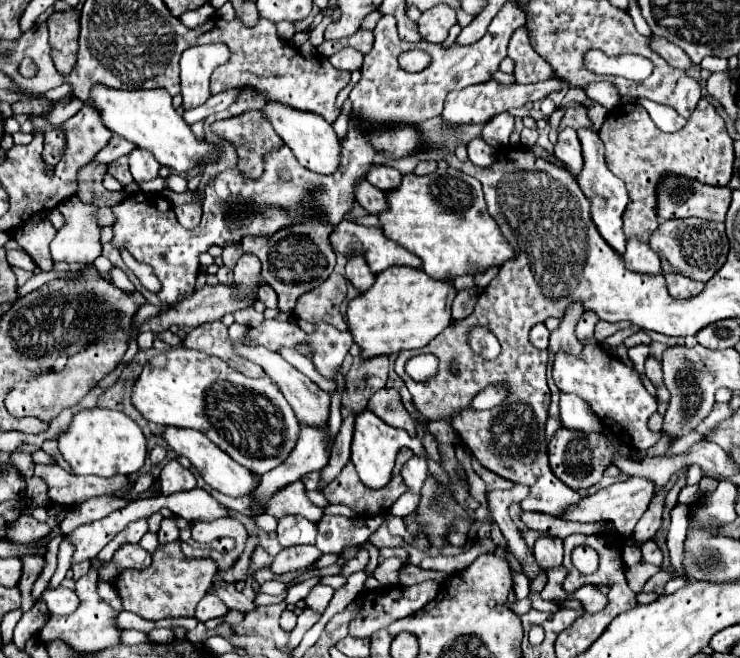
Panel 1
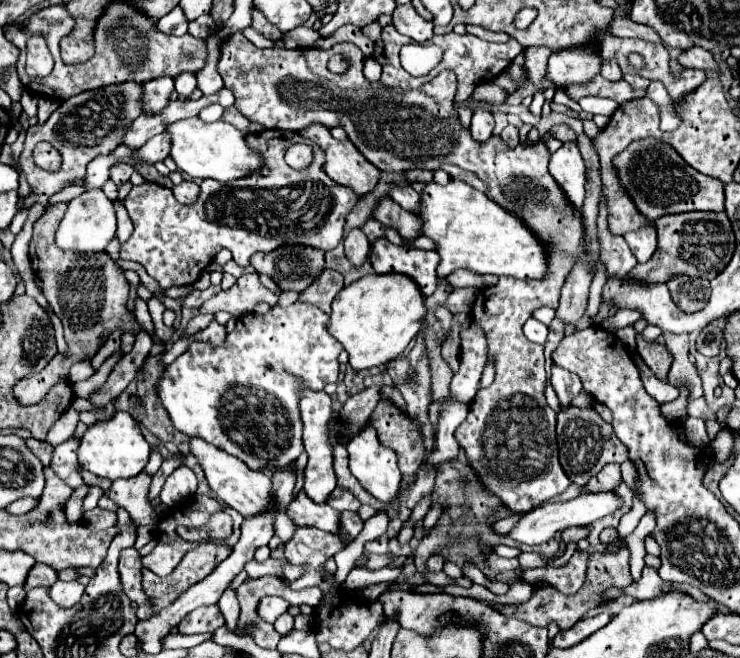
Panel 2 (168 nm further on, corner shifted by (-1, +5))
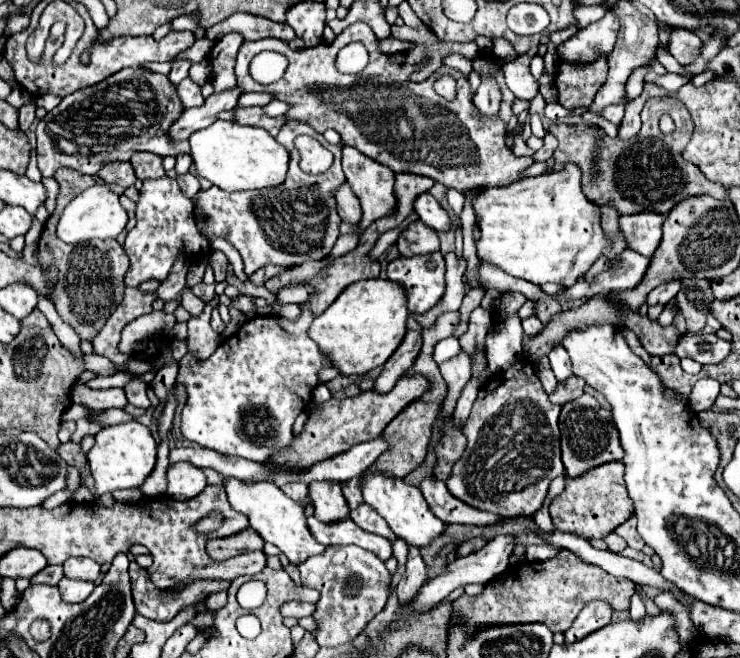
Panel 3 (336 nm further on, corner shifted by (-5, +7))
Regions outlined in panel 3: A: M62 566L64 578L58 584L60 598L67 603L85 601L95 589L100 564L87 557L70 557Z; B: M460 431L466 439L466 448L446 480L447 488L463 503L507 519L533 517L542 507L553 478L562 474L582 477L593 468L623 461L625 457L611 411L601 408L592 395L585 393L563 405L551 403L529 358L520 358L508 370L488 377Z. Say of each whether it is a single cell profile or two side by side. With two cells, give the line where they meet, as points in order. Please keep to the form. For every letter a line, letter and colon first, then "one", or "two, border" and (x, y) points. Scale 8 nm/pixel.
A: two, border (64, 577), (85, 579), (95, 583)
B: two, border (562, 405), (557, 420), (561, 461), (566, 474)

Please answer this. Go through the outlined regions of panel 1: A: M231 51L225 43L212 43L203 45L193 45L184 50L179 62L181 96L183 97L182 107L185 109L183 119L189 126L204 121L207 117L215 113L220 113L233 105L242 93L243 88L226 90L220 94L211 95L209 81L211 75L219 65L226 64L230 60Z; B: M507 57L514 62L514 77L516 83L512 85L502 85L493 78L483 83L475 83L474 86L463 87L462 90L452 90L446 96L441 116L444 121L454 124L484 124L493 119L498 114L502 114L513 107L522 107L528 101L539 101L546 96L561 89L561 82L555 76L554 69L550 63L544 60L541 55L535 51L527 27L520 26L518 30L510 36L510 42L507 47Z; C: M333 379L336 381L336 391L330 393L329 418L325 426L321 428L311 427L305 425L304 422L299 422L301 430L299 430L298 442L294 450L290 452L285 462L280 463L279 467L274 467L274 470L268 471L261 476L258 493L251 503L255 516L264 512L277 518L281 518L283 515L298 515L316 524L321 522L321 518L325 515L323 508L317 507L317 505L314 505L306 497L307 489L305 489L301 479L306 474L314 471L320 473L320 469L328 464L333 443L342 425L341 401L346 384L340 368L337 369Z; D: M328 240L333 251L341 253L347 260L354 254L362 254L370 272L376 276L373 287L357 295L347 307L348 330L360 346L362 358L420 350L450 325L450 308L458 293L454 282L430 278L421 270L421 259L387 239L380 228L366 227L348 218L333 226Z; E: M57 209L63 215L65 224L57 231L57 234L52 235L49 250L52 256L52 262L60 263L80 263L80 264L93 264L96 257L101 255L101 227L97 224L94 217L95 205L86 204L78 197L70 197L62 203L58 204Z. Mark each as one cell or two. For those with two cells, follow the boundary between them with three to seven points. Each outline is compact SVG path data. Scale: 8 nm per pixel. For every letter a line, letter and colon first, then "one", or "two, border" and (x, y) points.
A: two, border (211, 95), (195, 108), (185, 111)
B: two, border (555, 76), (538, 82), (516, 83)
C: two, border (300, 480), (290, 482), (269, 495), (263, 501), (265, 511)
D: two, border (420, 268), (407, 265), (391, 265), (376, 275)
E: one

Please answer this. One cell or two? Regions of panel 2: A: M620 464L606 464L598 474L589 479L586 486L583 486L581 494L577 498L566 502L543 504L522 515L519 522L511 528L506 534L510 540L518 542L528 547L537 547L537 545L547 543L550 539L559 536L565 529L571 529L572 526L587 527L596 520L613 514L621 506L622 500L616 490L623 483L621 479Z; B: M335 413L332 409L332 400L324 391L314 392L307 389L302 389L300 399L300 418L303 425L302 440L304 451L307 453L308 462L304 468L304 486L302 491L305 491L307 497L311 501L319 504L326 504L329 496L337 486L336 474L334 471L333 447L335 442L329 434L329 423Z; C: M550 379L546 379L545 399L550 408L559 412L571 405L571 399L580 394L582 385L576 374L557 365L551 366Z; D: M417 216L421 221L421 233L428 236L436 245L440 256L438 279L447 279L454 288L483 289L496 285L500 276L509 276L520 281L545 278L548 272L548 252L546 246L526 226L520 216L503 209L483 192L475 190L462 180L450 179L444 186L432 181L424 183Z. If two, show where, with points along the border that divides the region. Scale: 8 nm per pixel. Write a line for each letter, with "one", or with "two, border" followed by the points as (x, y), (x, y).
A: two, border (615, 492), (599, 491), (583, 493)
B: one
C: two, border (550, 379), (549, 382), (562, 408)
D: two, border (498, 277), (493, 274), (482, 274), (472, 269), (459, 267), (447, 279)

